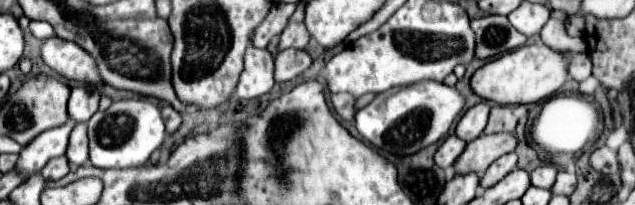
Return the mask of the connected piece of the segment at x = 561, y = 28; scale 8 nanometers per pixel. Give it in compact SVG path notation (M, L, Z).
M549 19L545 27L541 29L541 41L555 49L555 51L575 51L575 53L587 53L587 43L583 37L571 37L567 35L565 23L559 19Z

